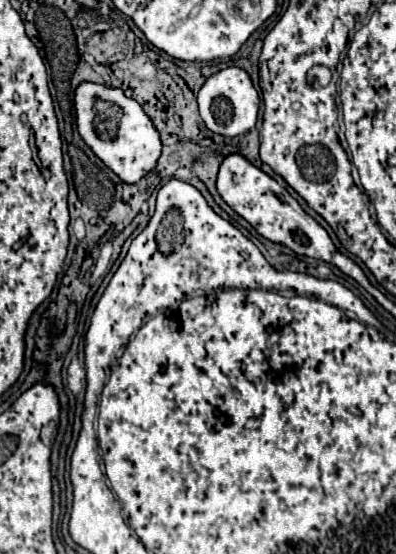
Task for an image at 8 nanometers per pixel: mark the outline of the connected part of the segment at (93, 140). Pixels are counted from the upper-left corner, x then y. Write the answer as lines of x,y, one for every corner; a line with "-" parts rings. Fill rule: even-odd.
81,83
75,91
75,109
77,109
77,127
79,127
79,133
81,133
83,141
93,149
93,153
111,171
115,171
121,177
123,182
128,184
137,183
142,177
151,172
152,168
156,167
163,148
159,133
153,127
151,119
141,109
141,105
137,101
125,97
121,89
115,89
115,87
109,87
109,85
97,85
97,83
-
89,95
99,95
103,101
109,101
109,103
115,103
115,105
121,107
123,115
121,115
121,121
119,121
117,135
113,139
101,139
97,135
97,129
95,129
97,113
95,113
95,109
89,109

